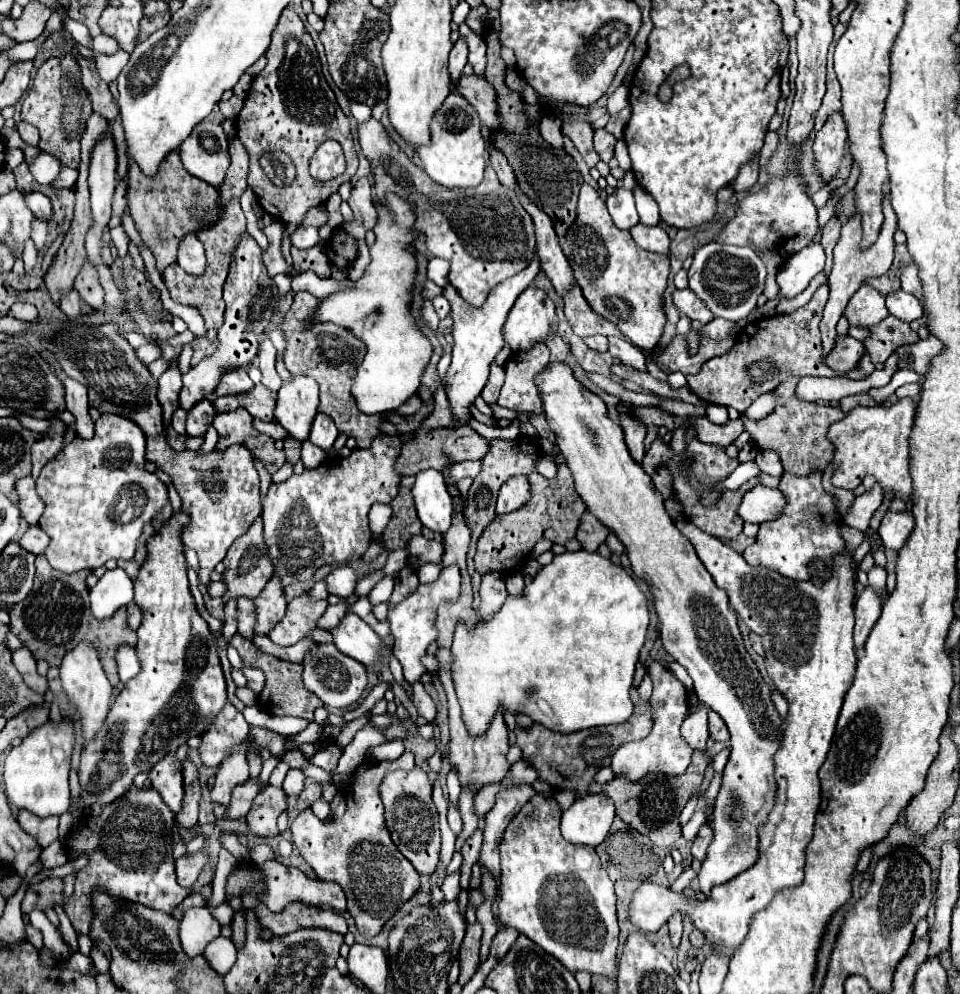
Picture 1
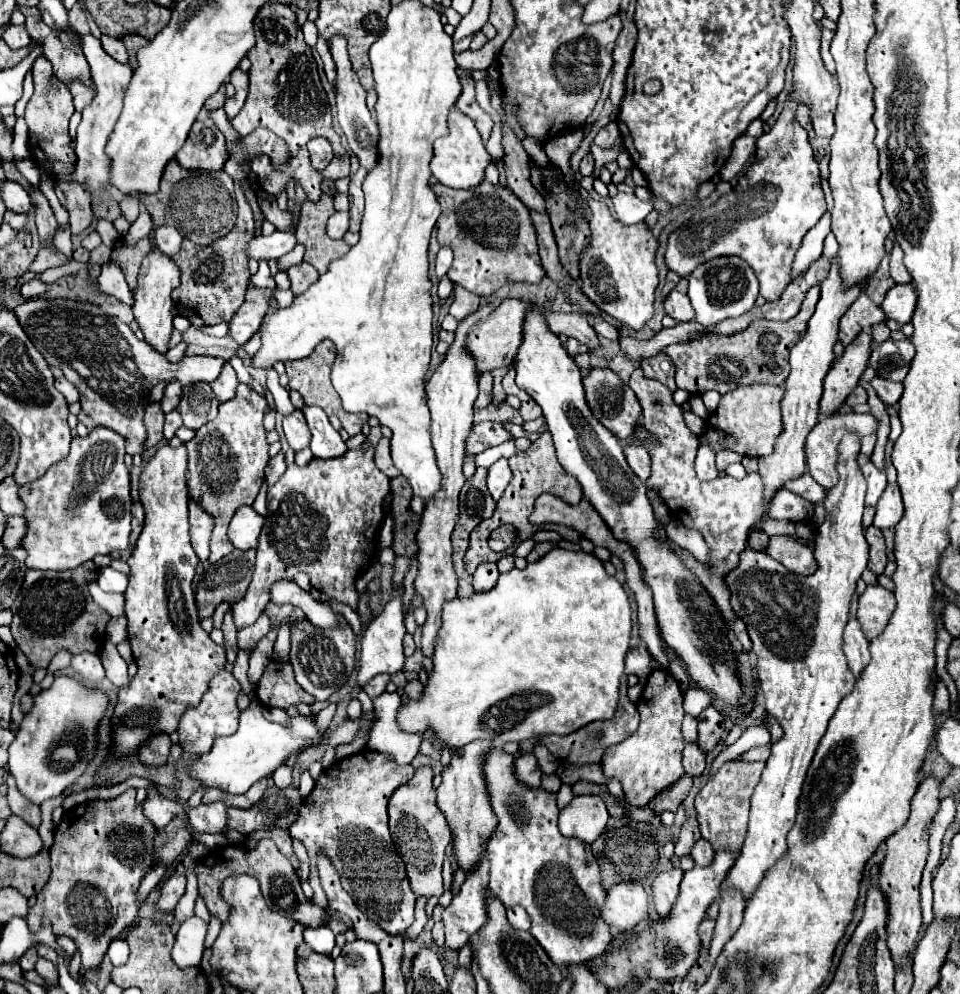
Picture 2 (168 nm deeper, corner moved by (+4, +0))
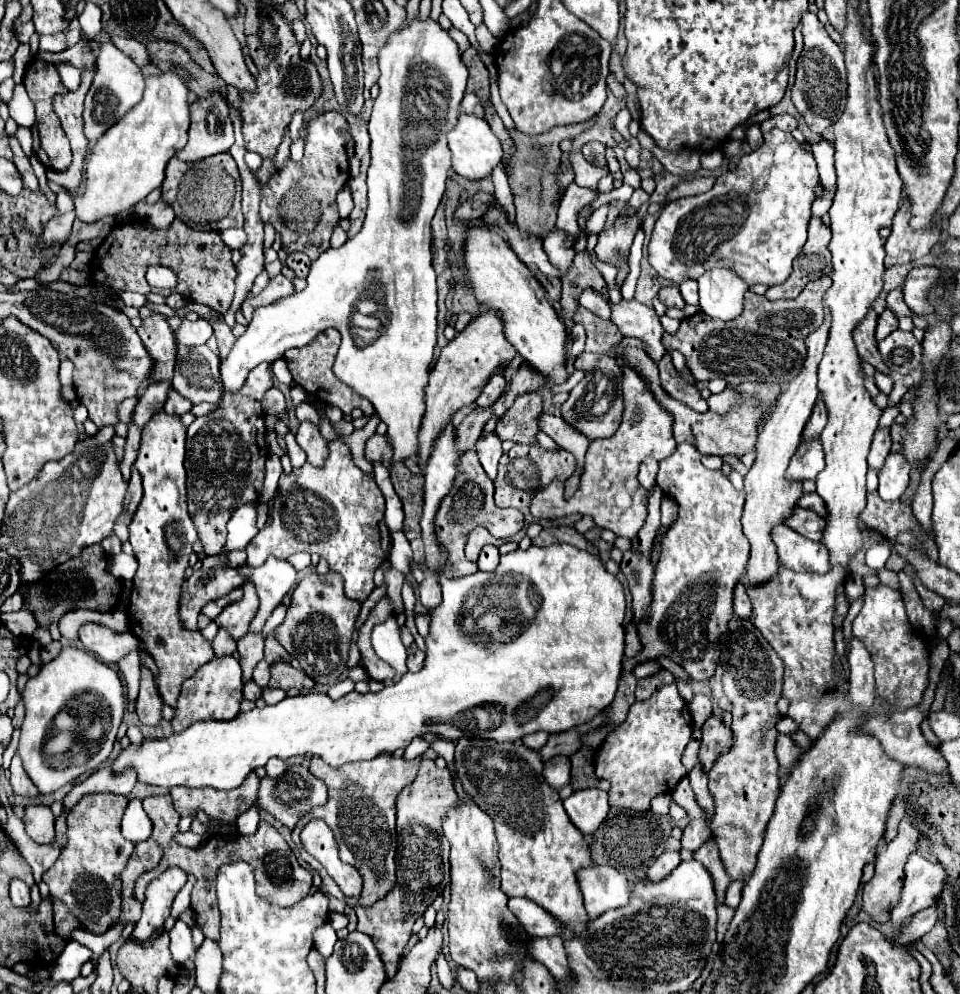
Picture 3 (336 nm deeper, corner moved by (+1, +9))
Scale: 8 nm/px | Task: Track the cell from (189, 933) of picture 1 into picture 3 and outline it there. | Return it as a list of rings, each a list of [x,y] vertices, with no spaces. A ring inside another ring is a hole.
[[[178,919],[174,927],[168,931],[168,935],[170,935],[170,953],[178,965],[182,965],[186,959],[194,959],[196,949],[192,943],[192,929],[184,921]]]

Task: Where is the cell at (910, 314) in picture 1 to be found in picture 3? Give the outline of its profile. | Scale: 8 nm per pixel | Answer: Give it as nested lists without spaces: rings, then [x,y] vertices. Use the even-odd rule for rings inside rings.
[[[916,267],[906,275],[902,285],[904,301],[920,317],[930,315],[930,303],[926,303],[926,295],[930,293],[930,287],[938,283],[938,275],[942,275],[938,267]]]

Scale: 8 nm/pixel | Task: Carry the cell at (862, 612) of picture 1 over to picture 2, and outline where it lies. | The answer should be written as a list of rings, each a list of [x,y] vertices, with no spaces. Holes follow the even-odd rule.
[[[851,618],[845,626],[845,634],[843,634],[845,646],[843,652],[849,660],[849,668],[853,670],[855,676],[859,676],[859,672],[867,666],[869,662],[869,642],[861,630],[861,624],[857,618]]]

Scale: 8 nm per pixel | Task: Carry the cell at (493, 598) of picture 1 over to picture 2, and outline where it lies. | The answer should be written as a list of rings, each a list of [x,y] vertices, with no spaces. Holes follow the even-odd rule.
[[[481,564],[475,574],[473,574],[473,588],[475,592],[487,592],[491,588],[495,588],[499,578],[497,572],[497,564]]]

